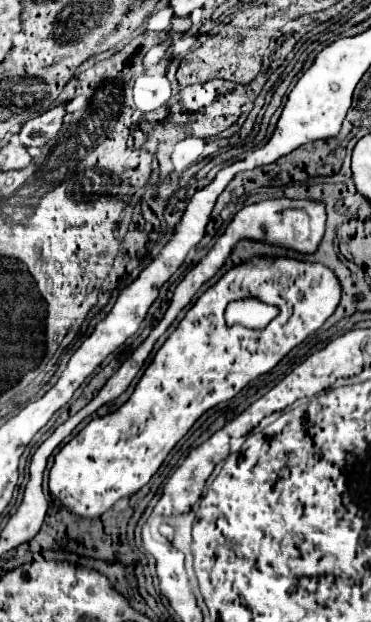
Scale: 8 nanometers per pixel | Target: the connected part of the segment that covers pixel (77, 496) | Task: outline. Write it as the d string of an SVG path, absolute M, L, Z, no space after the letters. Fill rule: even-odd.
M258 255L248 259L246 263L228 269L216 285L212 285L198 297L198 301L178 323L174 333L158 349L152 363L140 377L132 397L118 411L90 421L70 443L66 443L58 451L50 469L50 493L72 515L80 519L96 519L104 515L120 497L132 497L134 493L138 493L158 471L172 447L190 431L190 427L204 411L218 403L230 401L252 379L274 369L290 349L300 345L312 333L316 333L324 325L324 321L336 311L340 303L340 293L342 285L336 273L324 263L310 263L292 257ZM242 297L260 297L266 303L278 305L280 315L272 319L272 323L262 331L246 329L240 325L228 327L224 323L224 307L230 301Z

